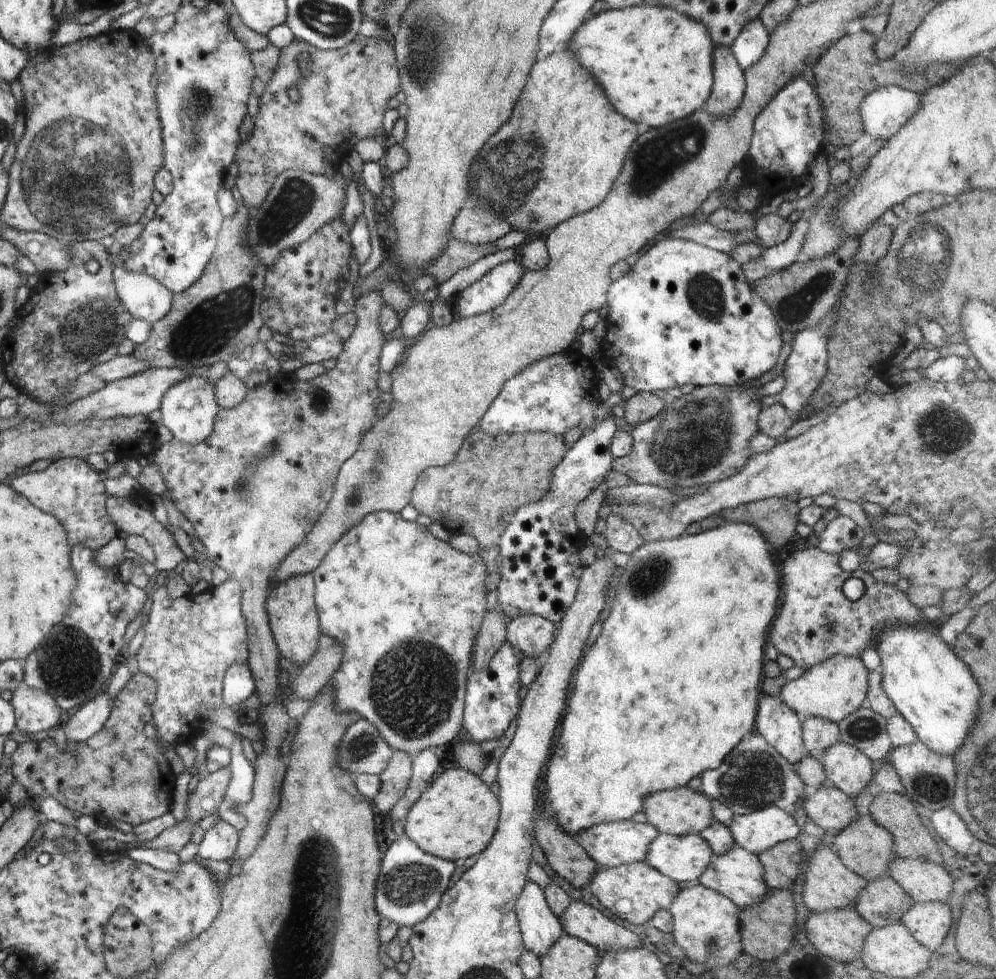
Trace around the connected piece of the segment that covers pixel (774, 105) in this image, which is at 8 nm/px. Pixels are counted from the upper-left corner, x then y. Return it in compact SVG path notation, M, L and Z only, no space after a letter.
M803 74L793 78L778 91L754 121L749 151L756 166L774 172L778 178L782 176L798 180L804 176L806 170L810 170L808 164L812 164L824 146L824 117L820 106L815 87Z

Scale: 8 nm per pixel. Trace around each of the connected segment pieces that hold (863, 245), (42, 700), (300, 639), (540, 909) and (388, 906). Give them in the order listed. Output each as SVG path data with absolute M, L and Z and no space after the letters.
M880 218L876 220L864 236L859 237L859 246L854 256L854 263L876 264L886 256L891 244L893 227L886 225Z
M24 682L13 692L16 727L22 733L34 734L50 730L60 722L60 706L46 690L28 688Z
M311 573L299 574L275 583L269 591L265 607L269 616L270 628L281 656L296 662L300 667L316 654L320 632L318 612L314 600L314 580Z
M531 880L526 881L515 906L523 943L527 951L544 956L564 934L559 917L554 916L543 889Z
M406 836L399 837L398 840L394 838L388 845L376 879L374 906L381 919L390 920L399 927L412 928L436 910L450 884L456 865L452 861L424 852Z

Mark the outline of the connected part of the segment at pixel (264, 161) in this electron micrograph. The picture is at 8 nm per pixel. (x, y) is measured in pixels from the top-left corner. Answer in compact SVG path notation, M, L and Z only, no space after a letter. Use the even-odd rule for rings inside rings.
M358 35L350 44L338 50L320 50L306 42L294 39L292 44L280 49L278 68L272 80L268 81L259 97L260 108L253 116L254 130L248 140L241 141L236 149L235 161L238 164L236 186L242 195L246 208L260 208L267 192L272 188L274 179L283 170L292 167L302 169L315 175L332 176L339 170L340 164L347 160L355 145L368 136L383 136L382 127L384 113L388 109L388 101L401 90L399 68L395 50L390 43L380 37L364 37ZM298 56L310 56L310 72L302 74ZM296 88L300 99L292 102L288 90Z

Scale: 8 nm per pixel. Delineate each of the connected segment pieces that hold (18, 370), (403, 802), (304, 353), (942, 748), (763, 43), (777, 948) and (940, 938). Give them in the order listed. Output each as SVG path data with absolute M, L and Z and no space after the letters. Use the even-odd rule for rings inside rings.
M81 240L67 246L72 263L62 272L52 272L33 282L28 302L20 308L12 331L1 342L1 368L7 382L16 386L21 394L40 403L54 403L54 398L68 398L70 388L86 372L99 364L107 363L118 355L118 346L127 338L127 326L133 317L120 302L116 292L115 278L112 278L112 264L101 241ZM89 260L97 260L99 269L91 273L87 269ZM48 342L49 351L42 354L42 346Z
M433 749L423 750L413 756L413 770L404 796L386 814L388 822L384 826L394 825L396 821L405 825L410 808L420 798L424 789L432 784L433 779L439 773L439 760Z
M332 330L326 332L326 334L321 334L320 336L315 336L312 340L309 340L304 349L296 349L296 353L299 353L302 362L308 363L322 363L324 360L329 358L338 358L340 352L344 350L344 342L336 332Z
M908 624L888 628L878 635L876 652L881 659L882 688L894 703L898 713L908 721L916 733L917 740L924 742L928 748L938 754L954 755L968 738L968 732L976 724L980 712L980 687L975 676L956 653L930 628L920 629Z
M760 18L744 24L744 28L741 29L742 32L736 36L731 50L736 62L744 71L760 60L760 56L764 54L764 50L768 46L770 37Z
M769 890L760 904L741 909L740 936L743 952L759 960L772 960L784 956L790 950L796 928L796 906L789 890Z
M941 902L913 903L912 908L904 912L901 923L916 942L932 952L944 944L953 925L949 906Z

